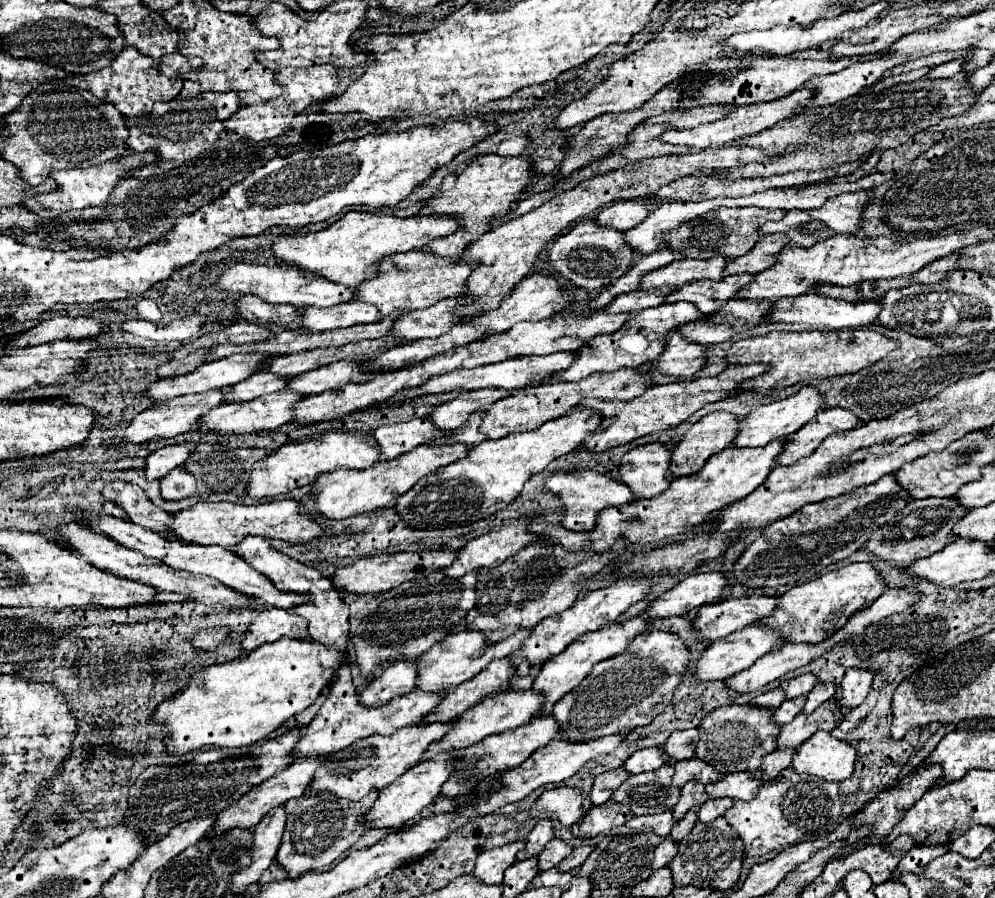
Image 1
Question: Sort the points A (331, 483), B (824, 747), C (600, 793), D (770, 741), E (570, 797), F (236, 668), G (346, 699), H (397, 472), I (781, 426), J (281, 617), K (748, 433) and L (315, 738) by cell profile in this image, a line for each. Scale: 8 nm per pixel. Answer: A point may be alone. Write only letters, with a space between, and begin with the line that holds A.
A H
B
C
D
E
F
G L
I K
J

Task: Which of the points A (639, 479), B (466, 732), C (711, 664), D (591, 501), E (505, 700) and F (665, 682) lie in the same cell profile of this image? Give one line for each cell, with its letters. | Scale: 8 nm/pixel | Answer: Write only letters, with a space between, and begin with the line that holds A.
A
B E
C
D
F

